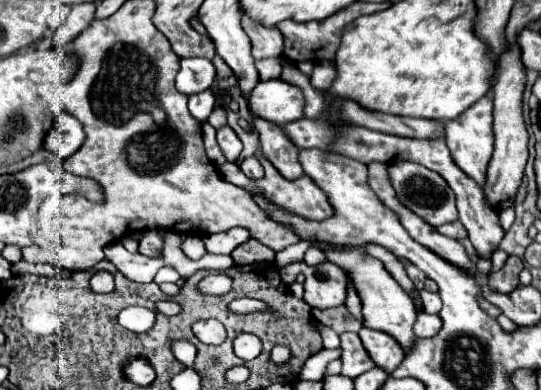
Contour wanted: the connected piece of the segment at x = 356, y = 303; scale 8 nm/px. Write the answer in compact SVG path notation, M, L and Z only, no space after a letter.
M348 275L348 297L345 303L346 307L348 307L348 311L356 317L362 324L364 322L362 313L361 313L361 301L356 293L355 287L352 285L350 281L350 277Z

